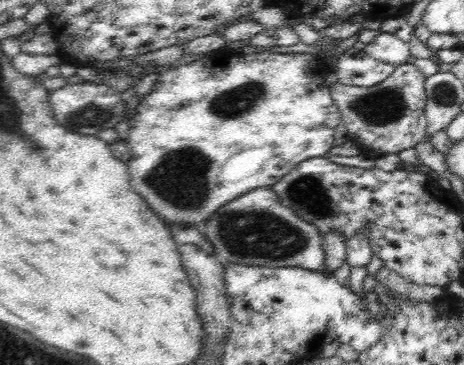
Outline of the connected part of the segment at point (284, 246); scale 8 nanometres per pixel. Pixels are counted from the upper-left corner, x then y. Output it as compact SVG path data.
M271 188L255 189L232 200L212 216L212 222L207 221L205 224L204 235L213 246L218 263L232 262L270 268L299 266L311 271L323 269L323 237L318 229L282 205L272 194Z

